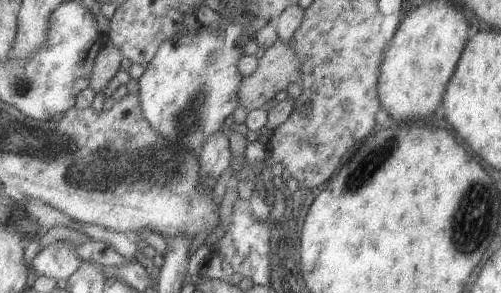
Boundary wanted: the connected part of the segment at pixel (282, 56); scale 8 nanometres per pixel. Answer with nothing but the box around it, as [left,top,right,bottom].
[238,39,302,113]

